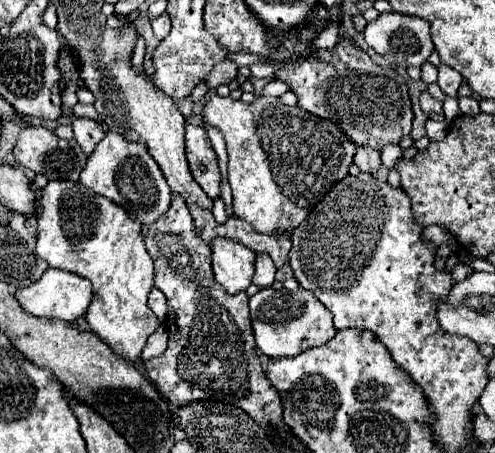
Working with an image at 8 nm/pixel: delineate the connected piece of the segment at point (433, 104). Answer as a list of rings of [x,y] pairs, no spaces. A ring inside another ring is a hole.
[[[428,92],[420,94],[420,106],[422,106],[422,112],[426,114],[426,118],[432,118],[434,114],[442,114],[442,102],[434,100]]]

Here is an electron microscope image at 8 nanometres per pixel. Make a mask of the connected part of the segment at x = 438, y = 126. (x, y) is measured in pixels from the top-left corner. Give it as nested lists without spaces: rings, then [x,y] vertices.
[[[432,119],[427,120],[425,129],[426,135],[429,137],[431,141],[440,141],[444,139],[448,132],[446,122],[434,121]]]

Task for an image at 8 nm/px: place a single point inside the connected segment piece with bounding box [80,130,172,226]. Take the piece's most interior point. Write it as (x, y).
(123, 172)

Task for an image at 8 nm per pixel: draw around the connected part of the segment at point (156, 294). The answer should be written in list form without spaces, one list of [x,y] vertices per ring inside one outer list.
[[[152,288],[152,292],[150,292],[150,296],[148,296],[148,306],[152,308],[152,312],[160,318],[160,320],[164,320],[166,318],[166,314],[168,314],[168,306],[166,306],[166,296],[158,290],[158,288]]]

